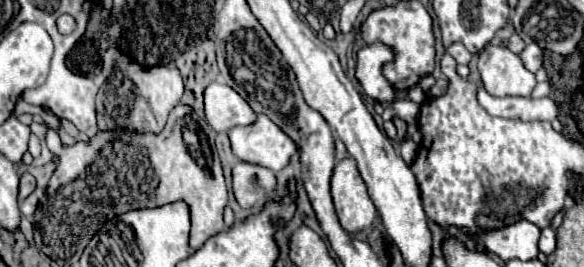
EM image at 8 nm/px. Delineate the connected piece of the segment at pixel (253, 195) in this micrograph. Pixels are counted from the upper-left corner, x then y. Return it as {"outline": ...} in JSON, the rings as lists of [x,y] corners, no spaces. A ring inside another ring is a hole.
{"outline":[[[238,161],[234,165],[232,183],[236,201],[244,209],[252,209],[258,201],[270,197],[276,191],[276,175],[262,165],[246,161]]]}

